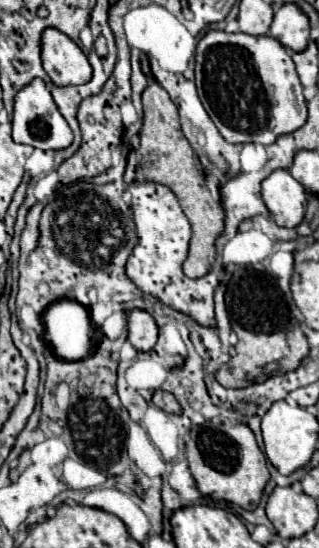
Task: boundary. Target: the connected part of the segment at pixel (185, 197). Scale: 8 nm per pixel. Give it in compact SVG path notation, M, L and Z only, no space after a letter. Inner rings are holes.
M152 80L148 88L142 92L142 106L144 106L144 126L140 130L138 154L140 154L140 166L142 166L144 180L166 184L176 194L192 226L192 240L190 240L188 258L184 262L184 274L188 278L200 278L210 270L216 258L214 242L222 234L222 228L224 228L224 210L220 202L212 198L210 190L204 184L204 174L200 170L198 158L190 142L184 138L180 130L178 108L170 100L168 92L156 80Z

